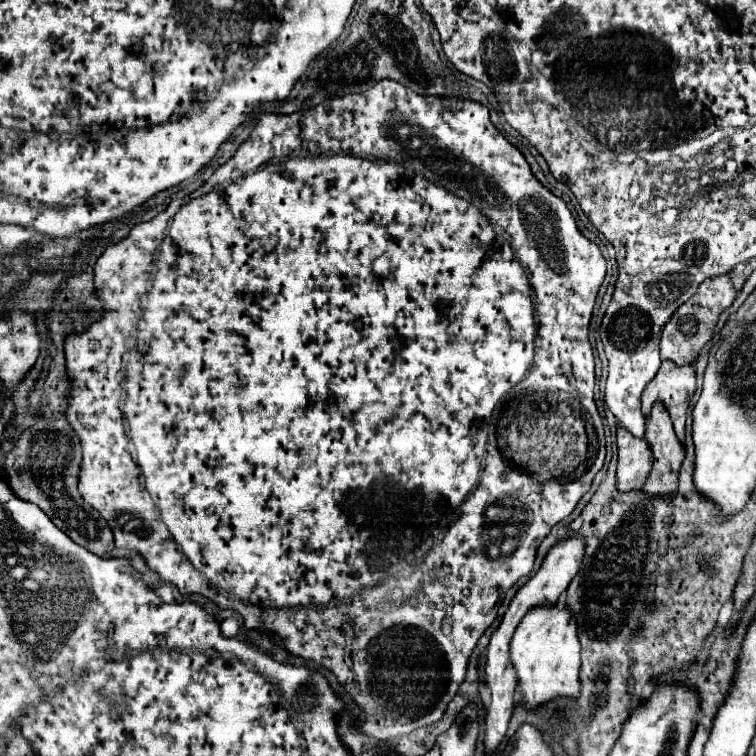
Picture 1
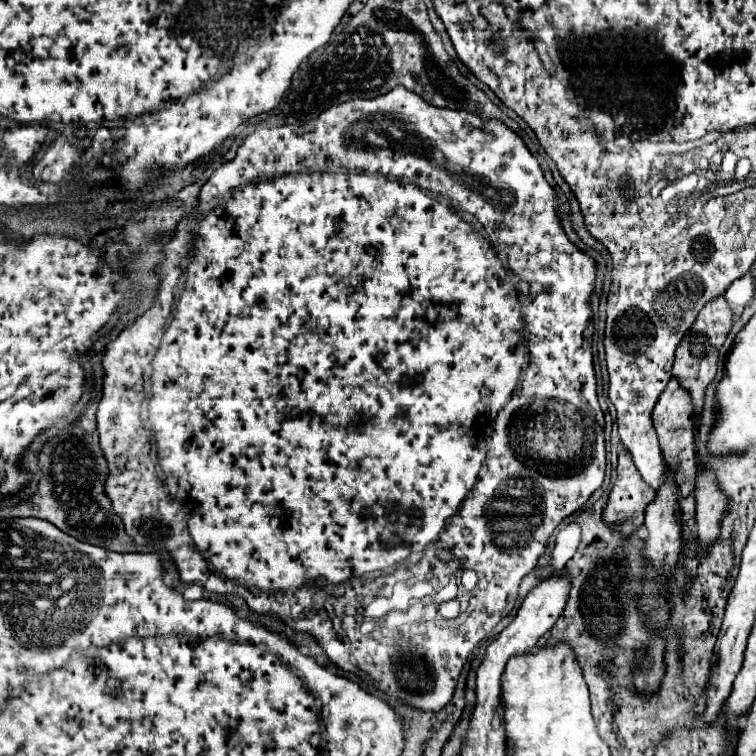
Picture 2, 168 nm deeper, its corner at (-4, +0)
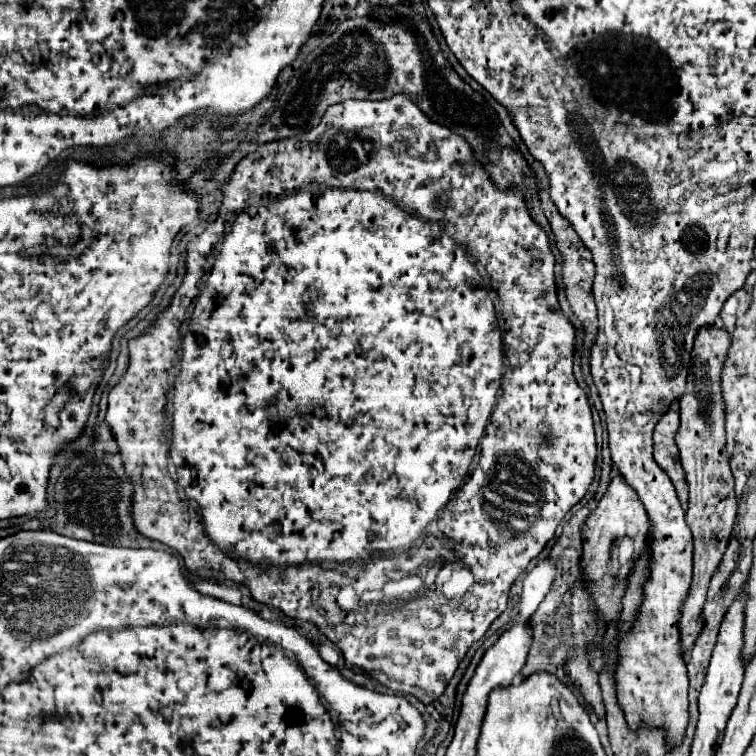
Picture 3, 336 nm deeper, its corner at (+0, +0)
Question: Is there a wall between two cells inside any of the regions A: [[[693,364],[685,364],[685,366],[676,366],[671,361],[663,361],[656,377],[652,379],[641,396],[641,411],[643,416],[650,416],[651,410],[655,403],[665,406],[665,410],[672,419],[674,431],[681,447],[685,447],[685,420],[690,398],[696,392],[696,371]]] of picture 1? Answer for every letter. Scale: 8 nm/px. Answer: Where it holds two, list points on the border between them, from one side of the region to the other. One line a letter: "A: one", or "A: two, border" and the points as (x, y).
A: one

